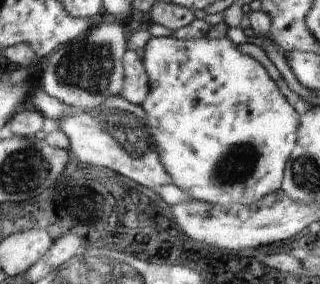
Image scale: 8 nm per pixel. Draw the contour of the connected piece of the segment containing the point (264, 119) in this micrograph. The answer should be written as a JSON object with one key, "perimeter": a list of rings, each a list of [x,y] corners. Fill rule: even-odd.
{"perimeter":[[[150,36],[143,65],[149,76],[149,94],[140,107],[147,112],[148,128],[154,131],[159,158],[170,172],[174,186],[197,201],[243,206],[282,189],[285,166],[297,142],[299,114],[255,58],[241,54],[226,36],[195,40]]]}

